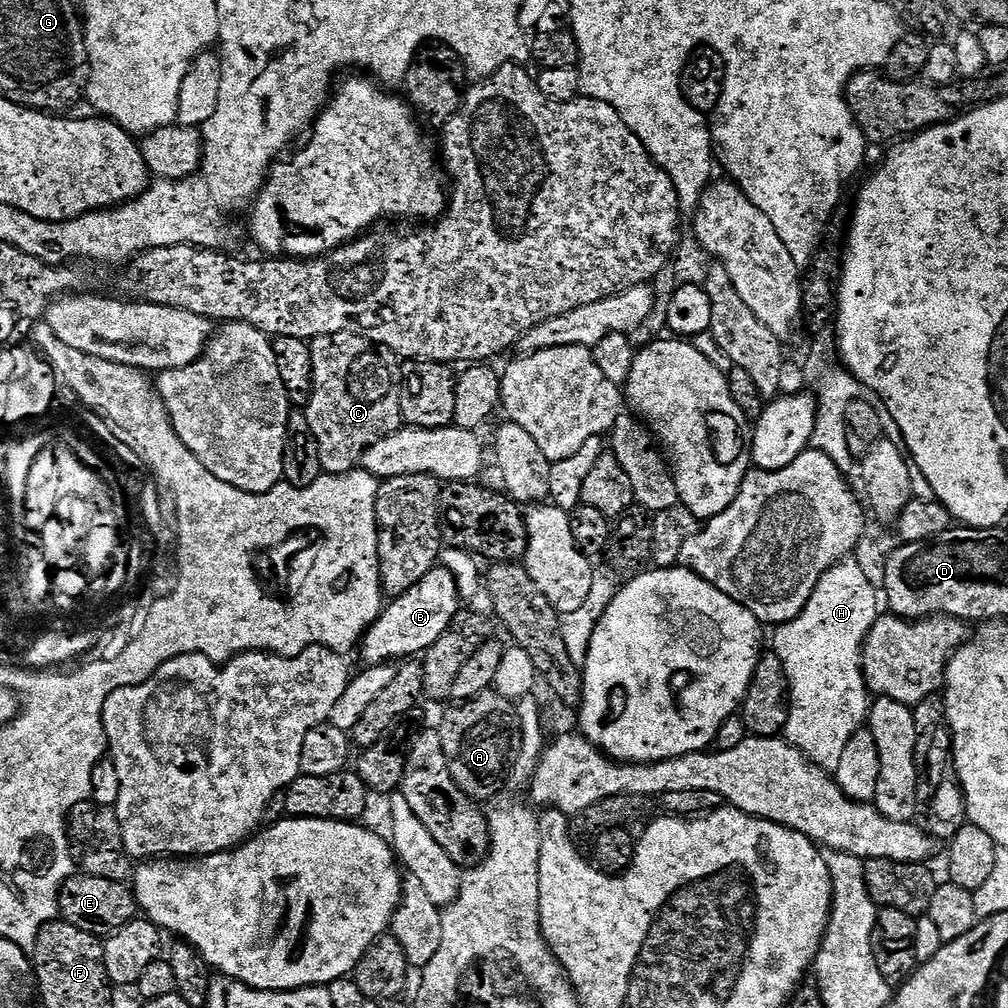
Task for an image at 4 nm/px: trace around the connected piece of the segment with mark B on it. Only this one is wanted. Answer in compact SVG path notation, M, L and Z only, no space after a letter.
M441 566L432 568L430 574L426 574L426 578L422 578L422 582L418 582L418 586L410 586L410 590L406 590L406 594L395 597L389 604L392 605L389 608L387 605L381 611L378 619L368 627L358 645L358 653L360 652L361 658L365 660L363 662L365 665L392 664L403 661L405 658L419 657L427 652L430 646L434 646L434 642L438 642L438 638L442 638L442 634L446 634L446 630L452 625L454 618L462 611L462 599L455 578L450 570Z

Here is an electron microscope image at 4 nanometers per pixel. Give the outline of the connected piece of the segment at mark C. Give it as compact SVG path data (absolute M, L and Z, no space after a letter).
M349 332L311 341L312 397L306 405L308 425L318 442L322 473L346 476L357 471L365 454L382 438L400 431L401 359L386 346L371 344Z

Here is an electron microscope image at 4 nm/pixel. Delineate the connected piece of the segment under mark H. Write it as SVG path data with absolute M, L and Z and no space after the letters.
M845 558L822 574L806 606L790 622L775 629L776 637L771 644L788 675L788 721L782 733L783 739L823 770L834 770L838 766L842 750L846 750L846 742L861 731L870 711L870 693L864 687L860 653L864 651L864 639L878 615L878 588L868 581L863 566L854 561Z

